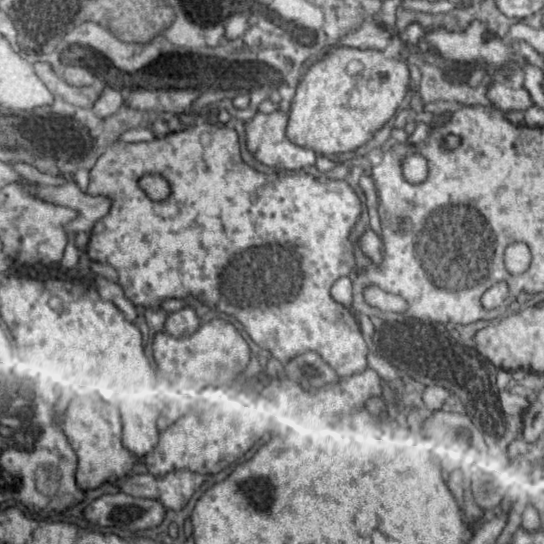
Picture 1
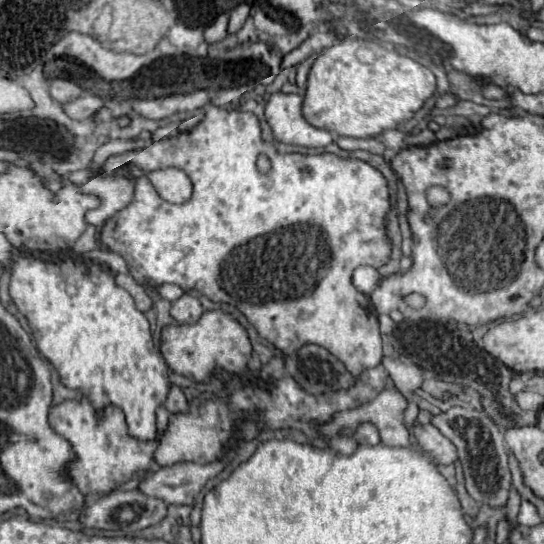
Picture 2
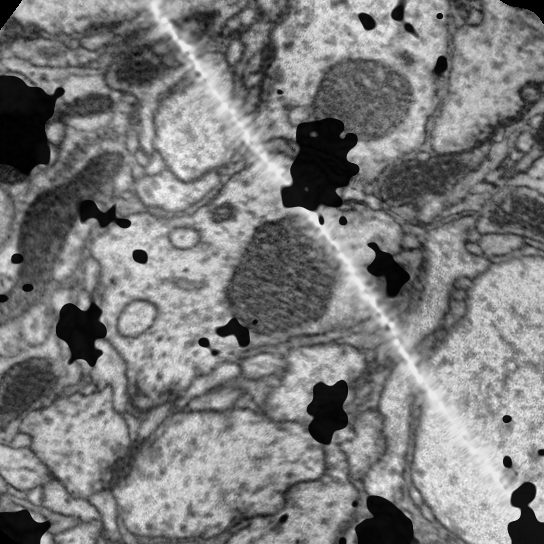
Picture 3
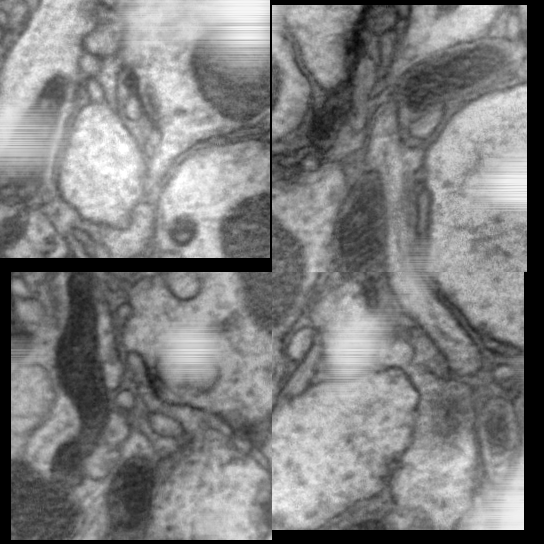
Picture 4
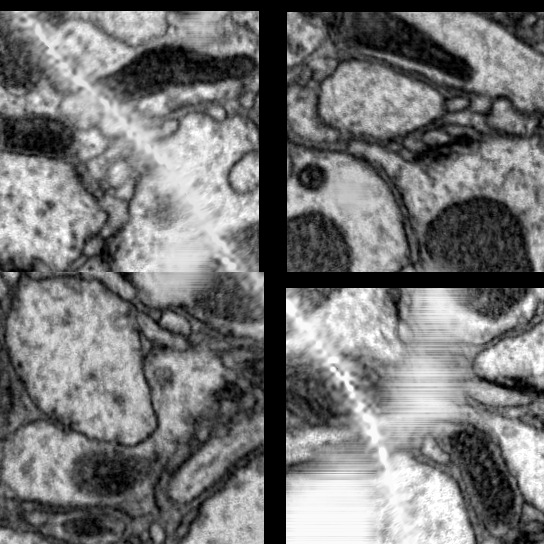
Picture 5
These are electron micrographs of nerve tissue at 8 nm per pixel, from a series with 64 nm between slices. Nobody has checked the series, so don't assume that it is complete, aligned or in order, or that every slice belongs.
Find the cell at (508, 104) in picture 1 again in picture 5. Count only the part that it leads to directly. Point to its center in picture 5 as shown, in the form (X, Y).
(502, 118)

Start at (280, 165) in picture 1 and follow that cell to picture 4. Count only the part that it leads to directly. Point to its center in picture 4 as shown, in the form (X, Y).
(116, 245)

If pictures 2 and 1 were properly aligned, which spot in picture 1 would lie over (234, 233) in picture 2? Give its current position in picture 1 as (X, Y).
(221, 239)

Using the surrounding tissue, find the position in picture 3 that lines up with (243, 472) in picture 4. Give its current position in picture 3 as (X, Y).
(112, 427)

